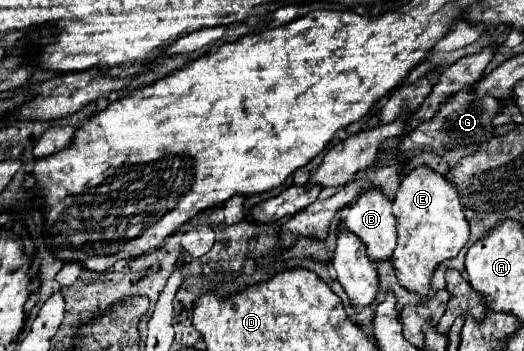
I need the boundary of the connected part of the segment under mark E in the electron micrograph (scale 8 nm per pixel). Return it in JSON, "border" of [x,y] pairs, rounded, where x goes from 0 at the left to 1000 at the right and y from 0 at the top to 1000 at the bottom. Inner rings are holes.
{"border":[[[798,473],[775,496],[752,558],[752,615],[760,650],[760,695],[748,752],[760,803],[798,838],[817,832],[828,764],[855,735],[866,735],[897,672],[893,632],[874,570],[870,530],[817,473]]]}

